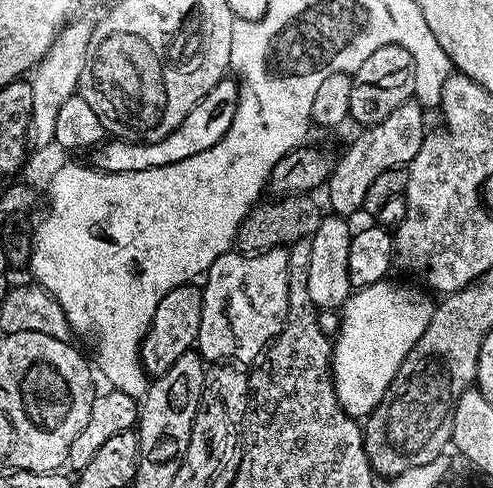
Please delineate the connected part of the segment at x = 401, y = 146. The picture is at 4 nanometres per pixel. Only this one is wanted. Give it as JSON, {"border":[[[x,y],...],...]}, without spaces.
{"border":[[[413,99],[402,103],[398,111],[393,111],[382,119],[382,123],[370,125],[359,130],[360,134],[348,145],[348,150],[339,158],[335,158],[332,174],[328,176],[328,205],[333,214],[349,215],[360,213],[364,208],[366,191],[370,191],[370,183],[382,175],[382,171],[390,171],[412,164],[414,155],[418,155],[418,147],[422,147],[426,136],[424,129],[425,106]]]}

